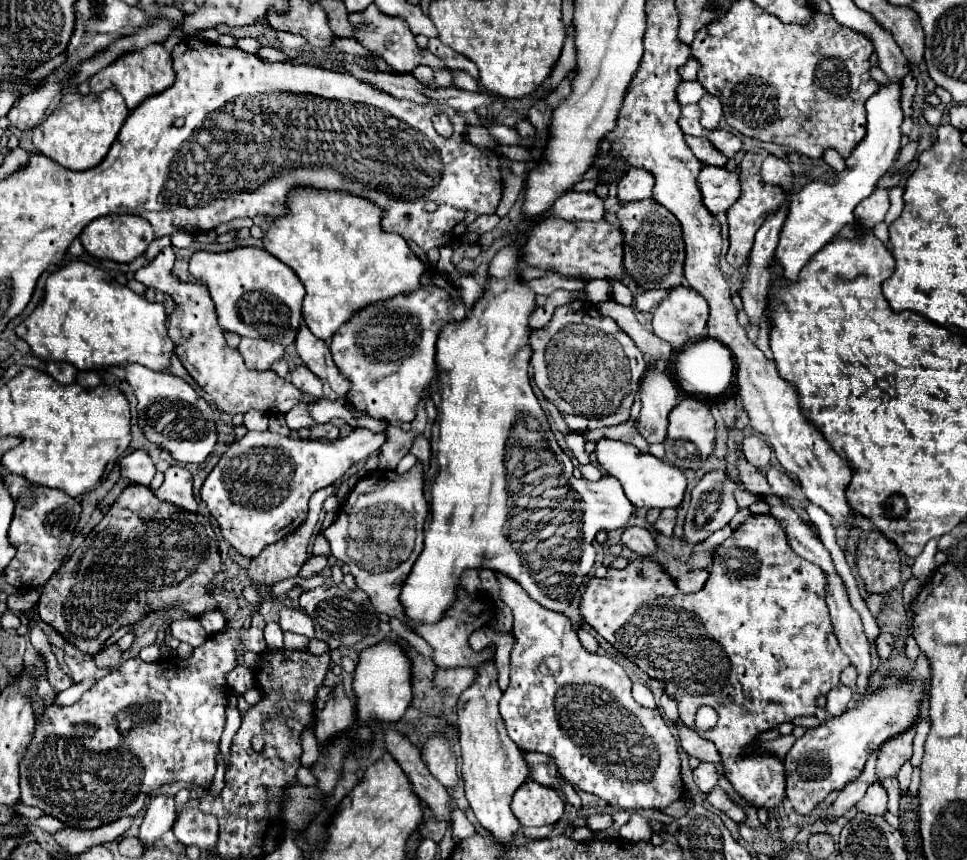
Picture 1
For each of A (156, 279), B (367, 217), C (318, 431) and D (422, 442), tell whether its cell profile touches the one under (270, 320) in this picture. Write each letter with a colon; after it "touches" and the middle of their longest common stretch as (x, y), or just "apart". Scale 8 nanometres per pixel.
A: touches (213, 303)
B: touches (295, 275)
C: apart
D: apart

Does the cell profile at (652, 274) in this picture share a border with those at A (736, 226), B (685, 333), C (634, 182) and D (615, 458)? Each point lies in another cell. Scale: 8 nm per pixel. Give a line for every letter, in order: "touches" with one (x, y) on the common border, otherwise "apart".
A: apart
B: touches (677, 286)
C: touches (636, 200)
D: apart

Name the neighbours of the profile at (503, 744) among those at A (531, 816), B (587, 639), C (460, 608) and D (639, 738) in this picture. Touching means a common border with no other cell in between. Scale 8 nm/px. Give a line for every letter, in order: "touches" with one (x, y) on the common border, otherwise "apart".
A: touches (511, 802)
B: apart
C: touches (485, 661)
D: touches (505, 725)

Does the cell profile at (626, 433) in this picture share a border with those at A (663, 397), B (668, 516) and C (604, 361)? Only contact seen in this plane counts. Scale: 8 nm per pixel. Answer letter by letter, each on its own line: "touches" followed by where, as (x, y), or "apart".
A: touches (636, 422)
B: apart
C: touches (615, 424)

